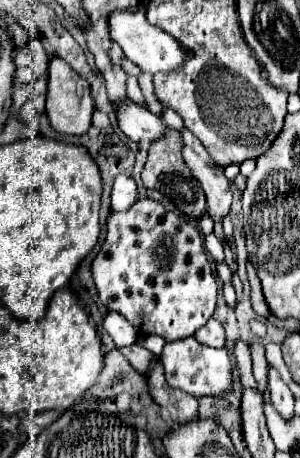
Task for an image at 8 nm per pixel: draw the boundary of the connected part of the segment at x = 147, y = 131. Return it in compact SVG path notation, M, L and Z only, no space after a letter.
M124 98L116 106L116 118L120 130L134 142L140 142L142 146L150 146L150 142L158 140L164 136L166 128L172 130L182 130L182 118L168 108L168 112L160 116L154 116L146 108L138 106L130 98Z

